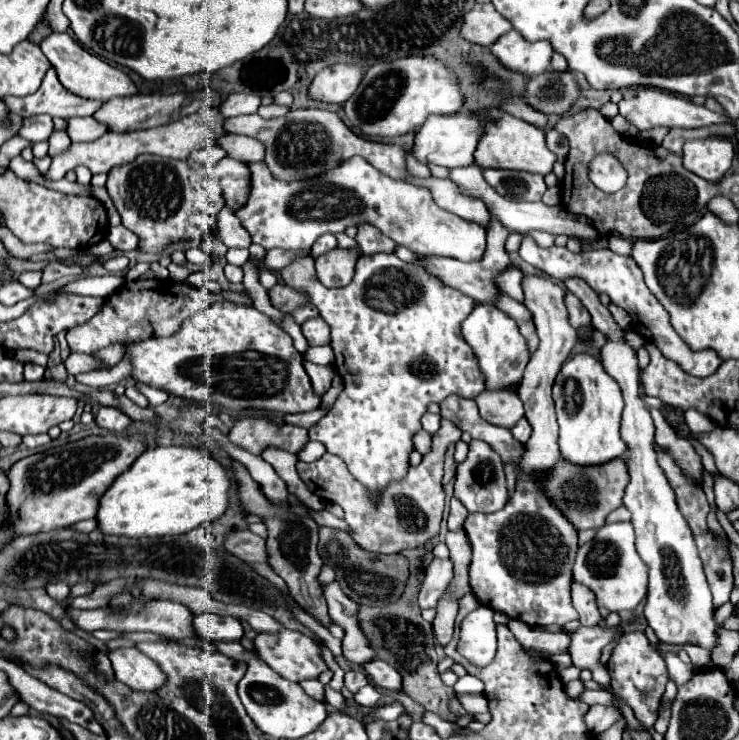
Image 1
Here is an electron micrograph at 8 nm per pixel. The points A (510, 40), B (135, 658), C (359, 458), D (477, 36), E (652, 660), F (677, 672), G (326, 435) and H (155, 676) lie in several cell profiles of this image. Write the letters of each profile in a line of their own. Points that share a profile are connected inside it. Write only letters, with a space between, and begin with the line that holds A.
A
B H
C G
D
E
F

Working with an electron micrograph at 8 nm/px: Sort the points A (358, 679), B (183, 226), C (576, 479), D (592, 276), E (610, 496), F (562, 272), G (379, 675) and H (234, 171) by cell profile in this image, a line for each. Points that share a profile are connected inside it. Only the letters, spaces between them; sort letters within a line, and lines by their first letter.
A
B
C E
D F
G
H

